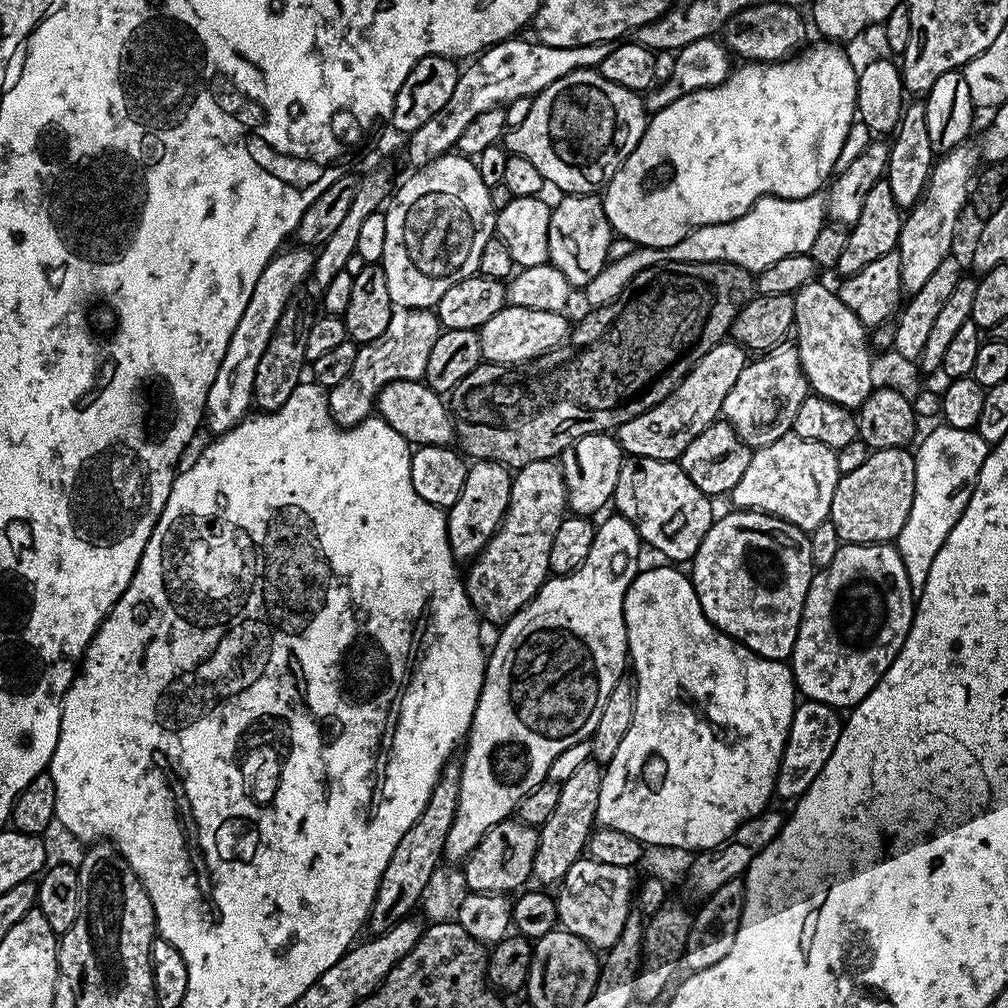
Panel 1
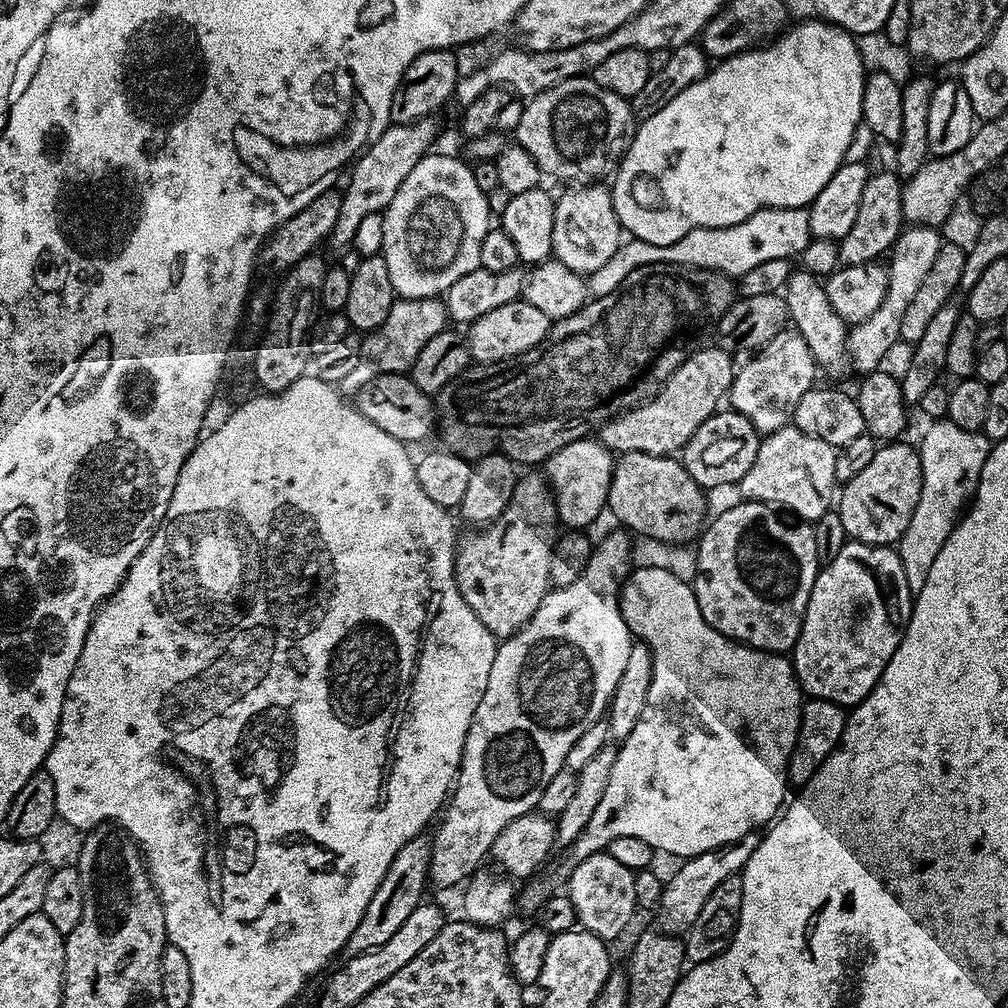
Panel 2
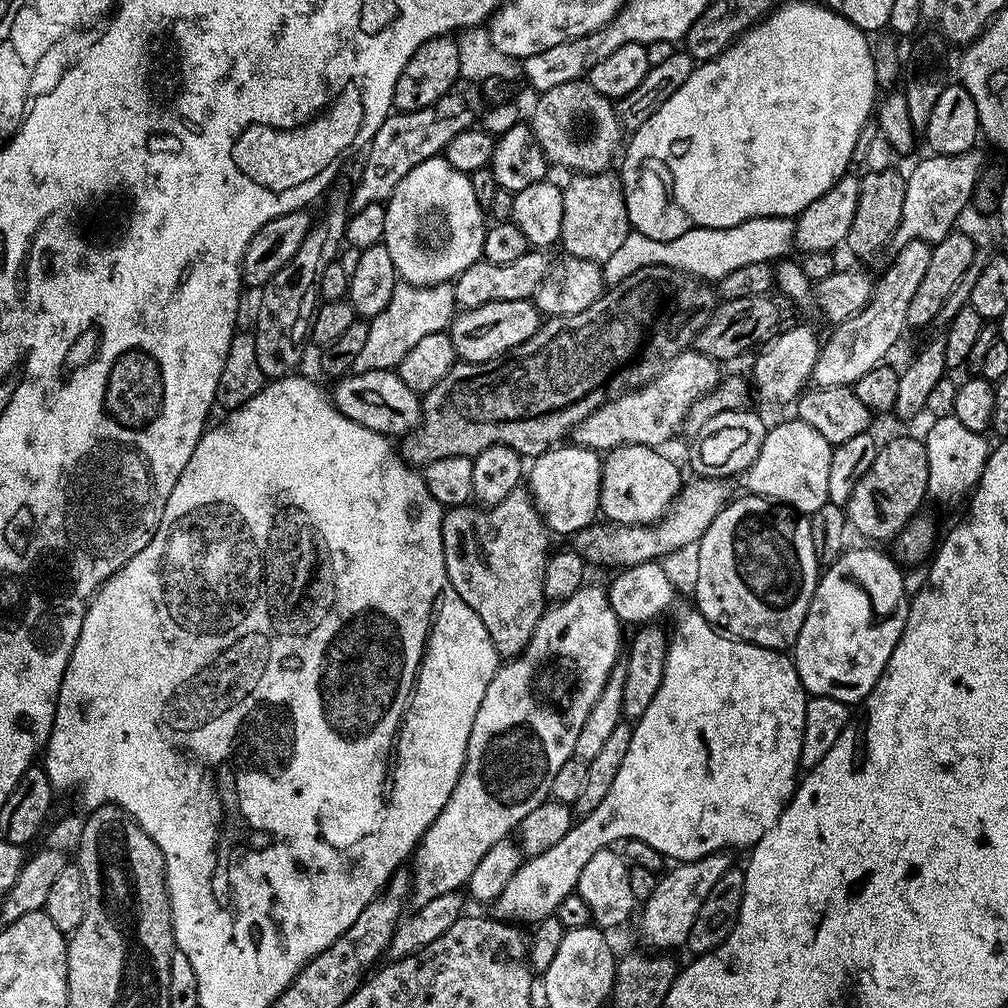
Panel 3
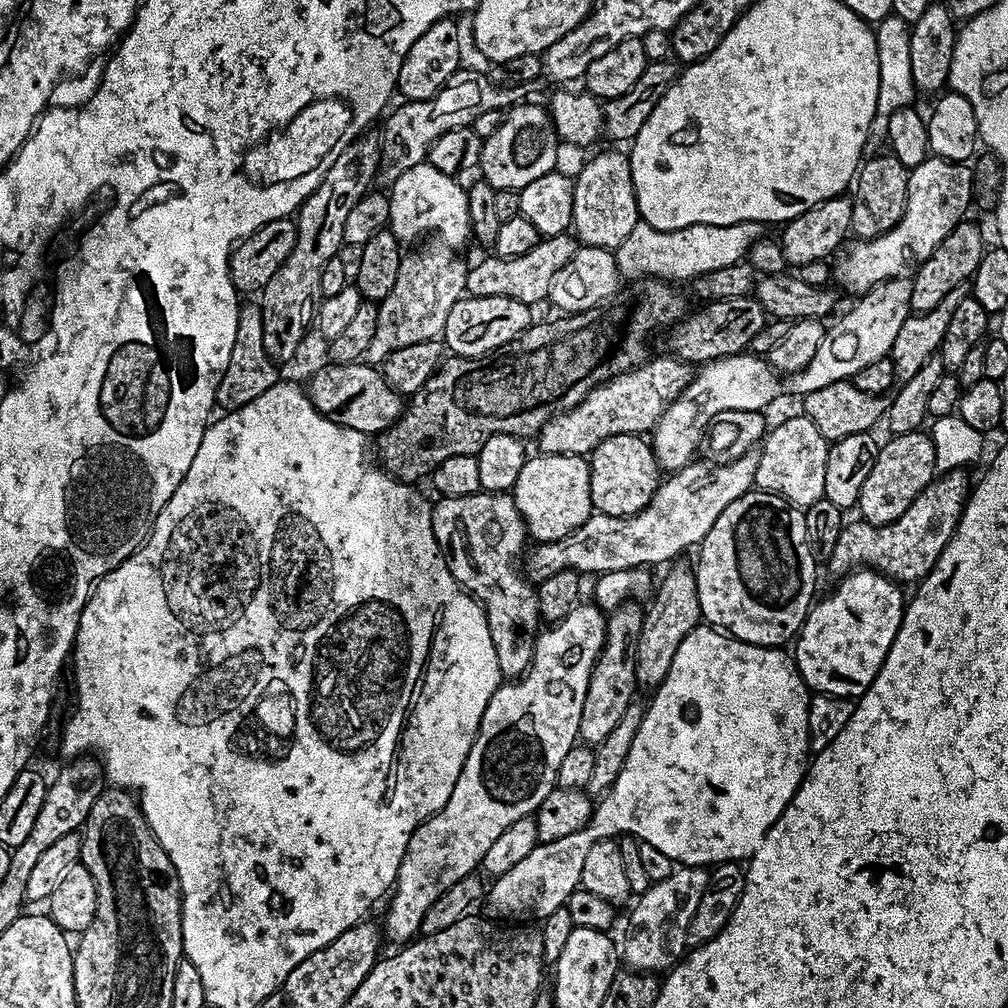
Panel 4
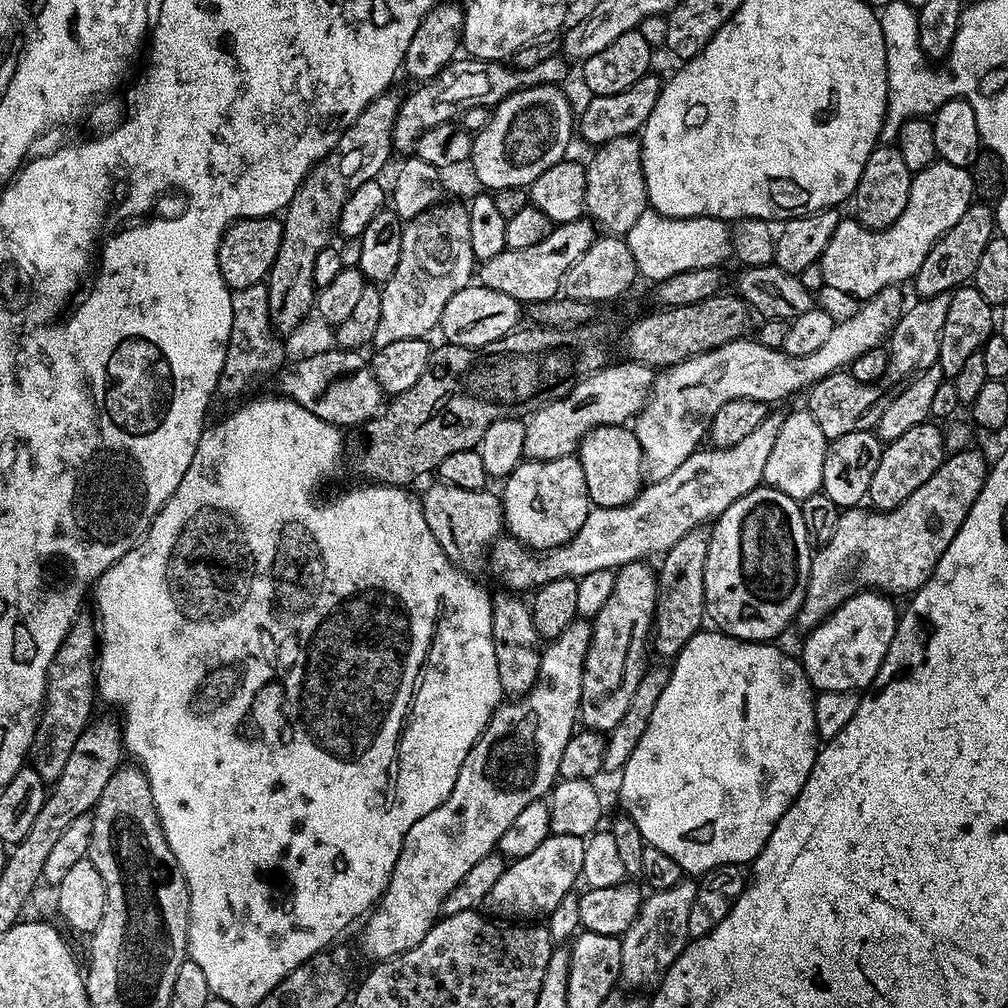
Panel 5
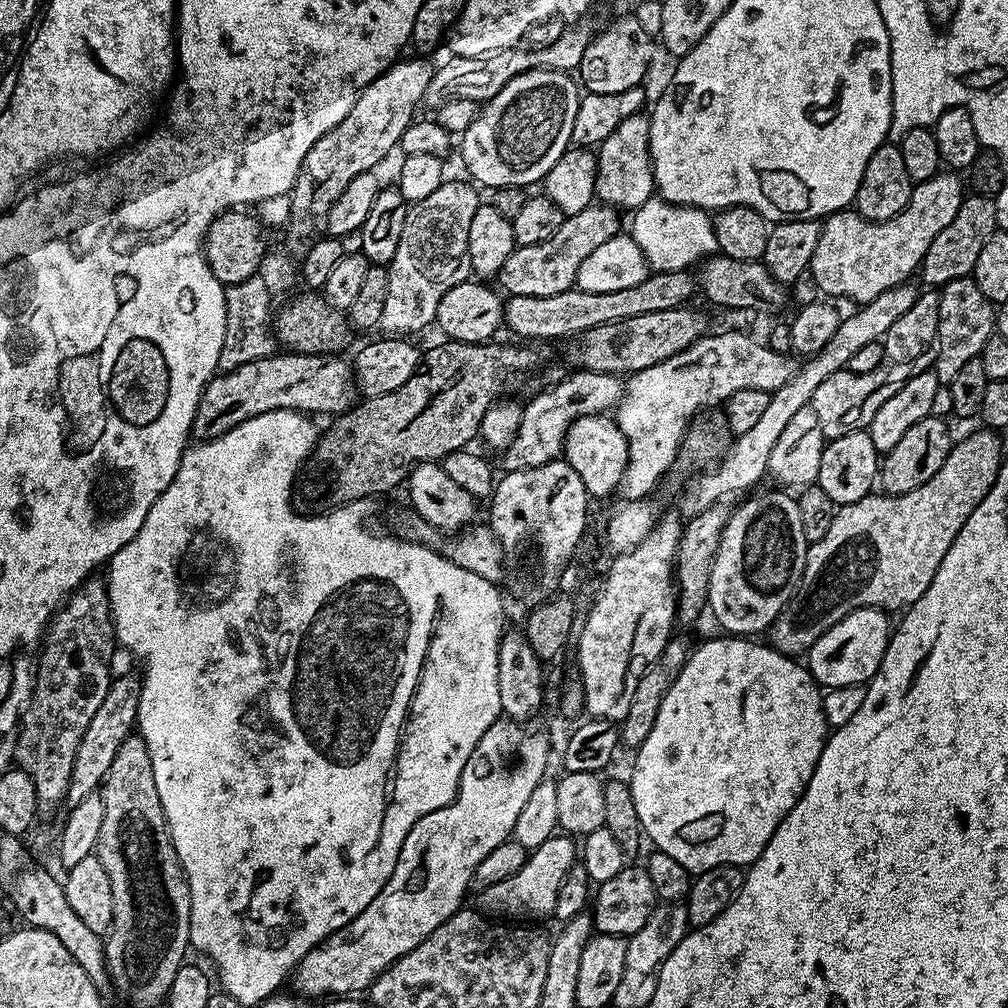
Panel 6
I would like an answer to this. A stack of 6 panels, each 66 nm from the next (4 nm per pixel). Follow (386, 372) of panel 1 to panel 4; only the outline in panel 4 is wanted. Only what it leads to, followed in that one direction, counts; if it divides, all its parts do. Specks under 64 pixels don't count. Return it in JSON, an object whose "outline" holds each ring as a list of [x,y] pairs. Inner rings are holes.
{"outline":[[[408,254],[401,255],[400,265],[398,266],[398,278],[394,281],[394,290],[390,290],[390,294],[386,294],[386,298],[379,301],[378,304],[378,326],[374,329],[374,338],[370,341],[370,346],[366,350],[364,360],[373,366],[383,365],[384,360],[390,354],[394,354],[394,350],[402,350],[402,346],[414,346],[414,342],[426,342],[427,340],[435,340],[443,333],[446,326],[446,318],[449,317],[450,310],[453,309],[454,304],[466,296],[464,287],[466,286],[466,278],[468,277],[469,265],[463,264],[459,260],[459,255],[448,254],[452,256],[408,256]]]}

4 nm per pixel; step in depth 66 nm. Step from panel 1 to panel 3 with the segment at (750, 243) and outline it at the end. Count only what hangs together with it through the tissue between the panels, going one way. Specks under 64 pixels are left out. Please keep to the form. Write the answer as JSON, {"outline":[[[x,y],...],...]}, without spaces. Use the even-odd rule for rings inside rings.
{"outline":[[[763,216],[742,222],[738,226],[729,228],[695,228],[688,230],[678,238],[673,240],[658,240],[647,238],[641,232],[632,230],[625,242],[610,254],[610,258],[603,261],[605,285],[611,286],[622,282],[635,270],[640,270],[650,265],[670,266],[674,269],[682,269],[683,272],[693,273],[702,280],[709,282],[719,282],[730,274],[730,270],[739,270],[742,266],[750,266],[750,262],[774,262],[779,258],[789,255],[788,251],[793,251],[796,238],[796,221],[787,216]]]}

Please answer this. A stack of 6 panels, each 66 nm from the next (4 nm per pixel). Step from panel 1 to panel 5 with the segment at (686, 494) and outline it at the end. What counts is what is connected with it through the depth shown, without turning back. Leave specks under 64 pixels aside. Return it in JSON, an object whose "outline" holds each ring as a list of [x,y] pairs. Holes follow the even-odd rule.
{"outline":[[[615,424],[590,430],[590,434],[582,438],[578,459],[586,478],[589,501],[597,508],[626,506],[639,495],[645,483],[642,446],[638,446],[638,438],[631,427]]]}

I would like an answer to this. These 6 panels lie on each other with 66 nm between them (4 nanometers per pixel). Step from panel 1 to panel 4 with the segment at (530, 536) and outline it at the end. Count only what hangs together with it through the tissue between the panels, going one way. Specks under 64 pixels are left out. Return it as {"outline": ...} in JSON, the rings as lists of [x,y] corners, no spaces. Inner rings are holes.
{"outline":[[[481,490],[462,497],[440,496],[437,501],[432,504],[432,525],[434,538],[440,544],[446,566],[450,574],[454,574],[457,585],[473,596],[486,614],[486,626],[490,626],[490,638],[494,642],[494,654],[498,654],[501,677],[519,678],[534,658],[534,646],[536,637],[542,631],[542,621],[536,589],[532,581],[524,575],[521,561],[518,559],[525,555],[524,543],[529,543],[530,537],[516,500],[511,492]]]}

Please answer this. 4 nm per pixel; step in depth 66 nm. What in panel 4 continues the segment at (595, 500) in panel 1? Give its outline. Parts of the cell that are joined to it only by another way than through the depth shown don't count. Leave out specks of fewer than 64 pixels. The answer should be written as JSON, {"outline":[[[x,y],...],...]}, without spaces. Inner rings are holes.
{"outline":[[[549,452],[535,455],[525,459],[522,474],[518,474],[518,482],[512,487],[512,497],[516,500],[524,524],[528,527],[528,535],[533,541],[566,538],[594,514],[587,459]]]}

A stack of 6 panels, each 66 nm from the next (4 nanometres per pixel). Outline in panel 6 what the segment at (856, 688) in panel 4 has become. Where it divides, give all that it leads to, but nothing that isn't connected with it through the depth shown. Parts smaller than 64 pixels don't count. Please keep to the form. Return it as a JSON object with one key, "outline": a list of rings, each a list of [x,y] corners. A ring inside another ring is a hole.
{"outline":[[[856,608],[842,622],[830,626],[818,642],[814,642],[806,653],[806,667],[821,689],[838,686],[867,685],[880,668],[888,645],[887,615],[879,608]]]}

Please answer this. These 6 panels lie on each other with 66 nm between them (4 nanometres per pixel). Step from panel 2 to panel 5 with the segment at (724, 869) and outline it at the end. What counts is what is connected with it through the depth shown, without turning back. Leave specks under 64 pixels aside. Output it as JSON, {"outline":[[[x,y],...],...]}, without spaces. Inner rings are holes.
{"outline":[[[685,878],[679,884],[653,891],[640,906],[638,918],[620,937],[622,962],[620,980],[629,989],[644,990],[659,985],[672,963],[682,954],[690,939],[686,921],[690,918],[690,906],[694,902],[696,884]]]}

